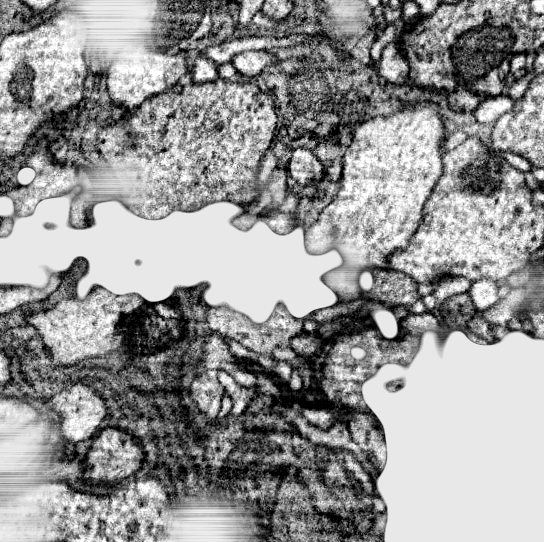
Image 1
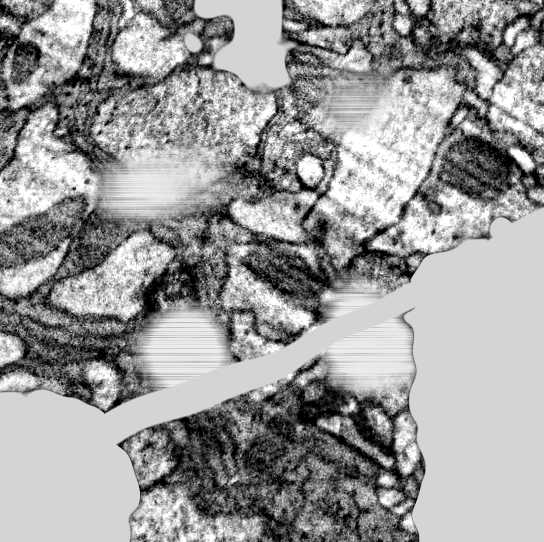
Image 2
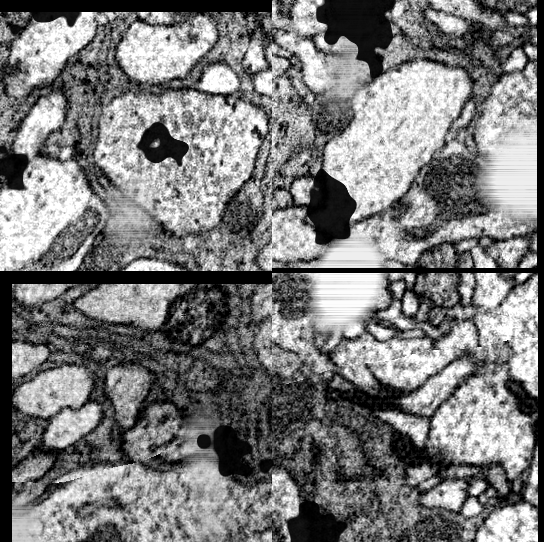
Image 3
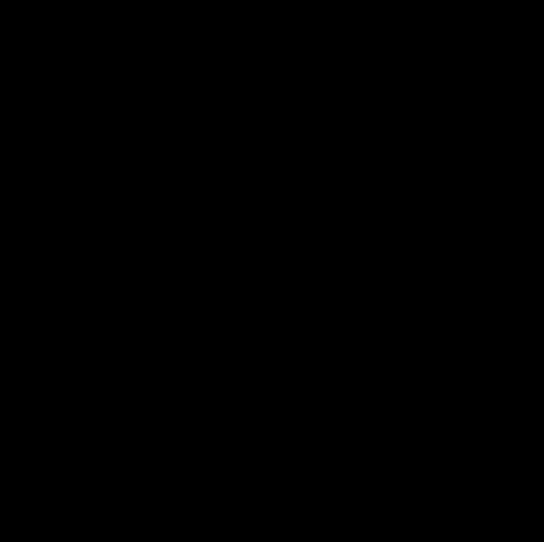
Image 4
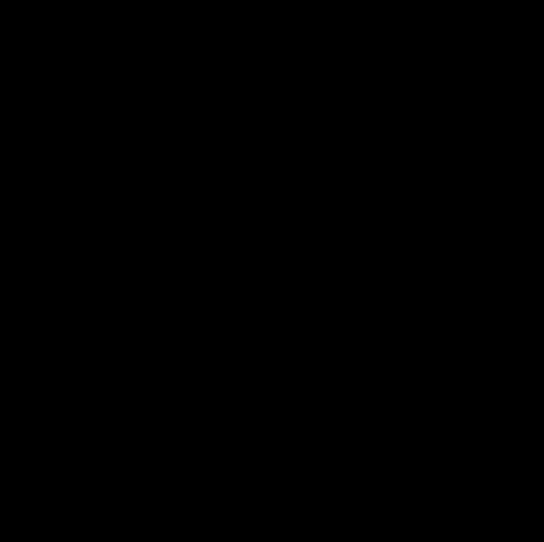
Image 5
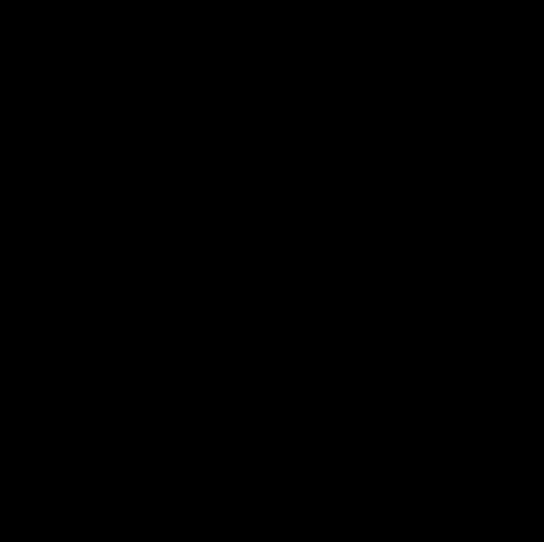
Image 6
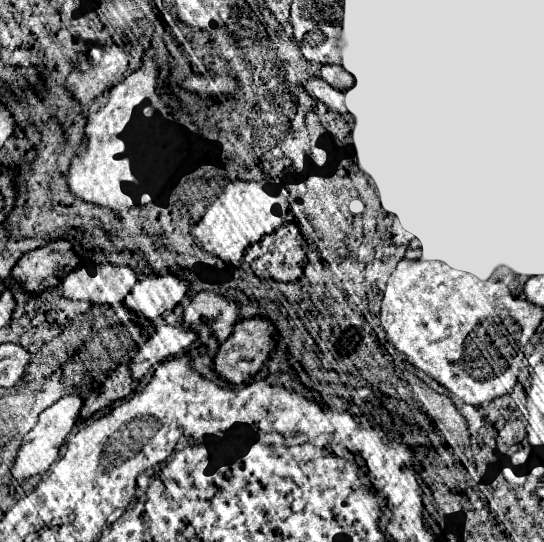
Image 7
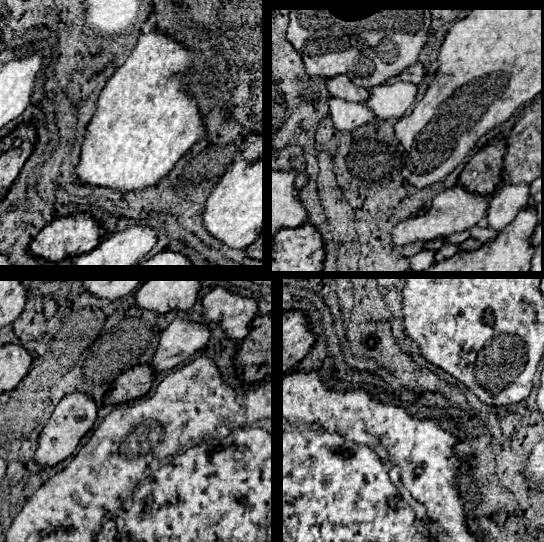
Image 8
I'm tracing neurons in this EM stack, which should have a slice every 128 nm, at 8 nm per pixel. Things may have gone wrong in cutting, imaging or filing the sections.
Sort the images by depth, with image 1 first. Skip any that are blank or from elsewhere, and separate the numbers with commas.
1, 2, 3, 7, 8

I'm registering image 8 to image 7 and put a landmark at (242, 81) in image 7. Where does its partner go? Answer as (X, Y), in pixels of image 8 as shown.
(232, 75)

